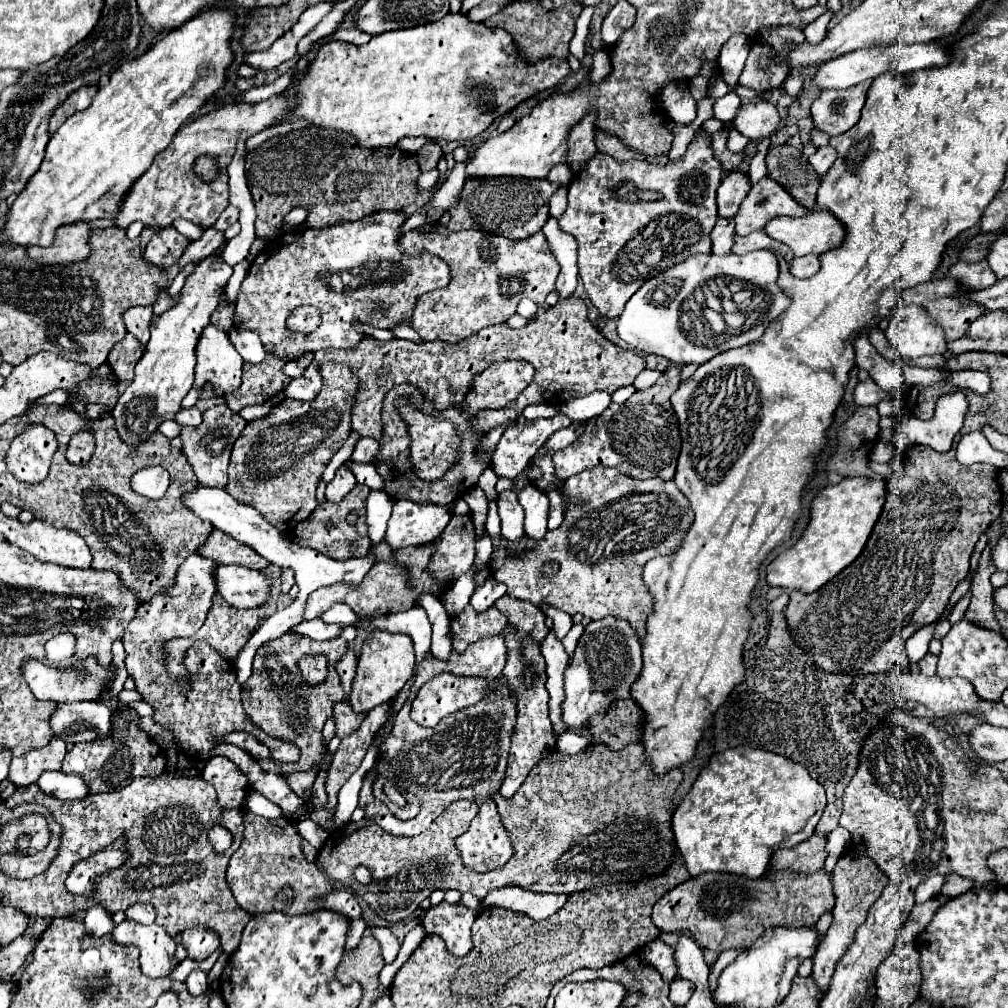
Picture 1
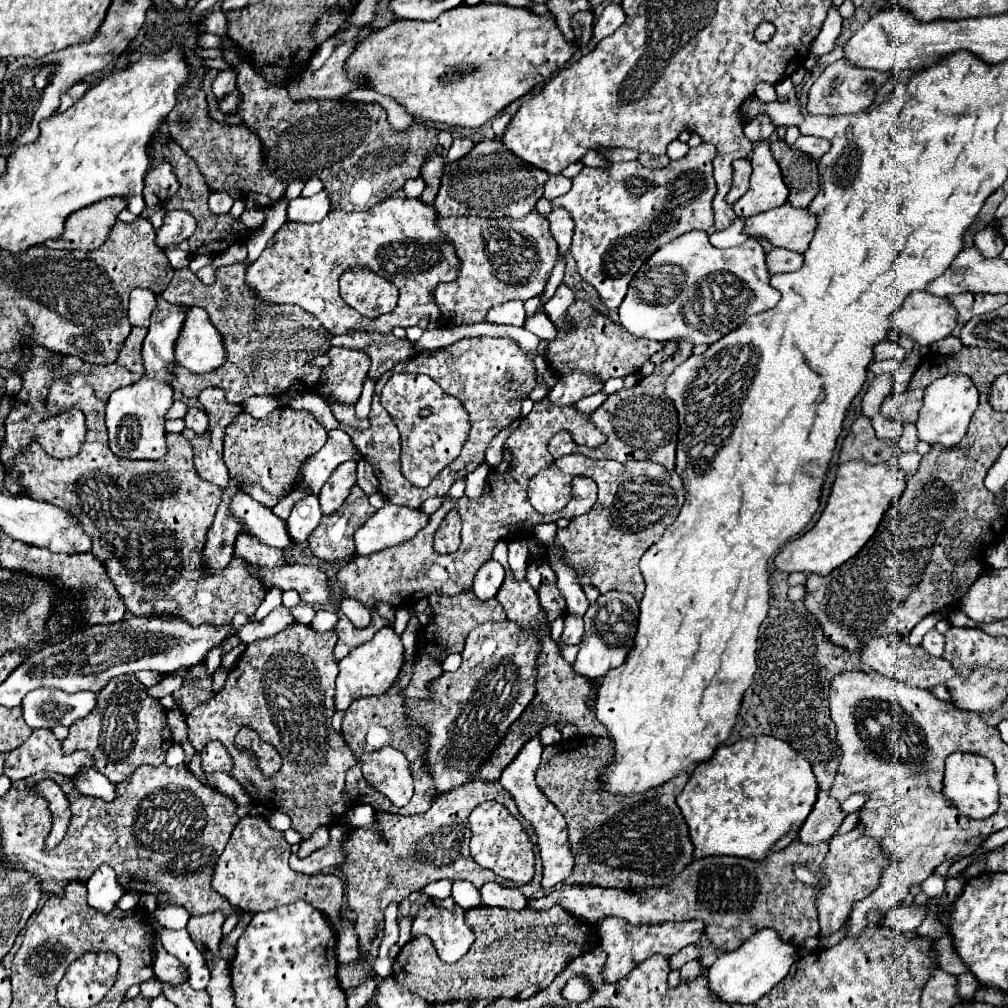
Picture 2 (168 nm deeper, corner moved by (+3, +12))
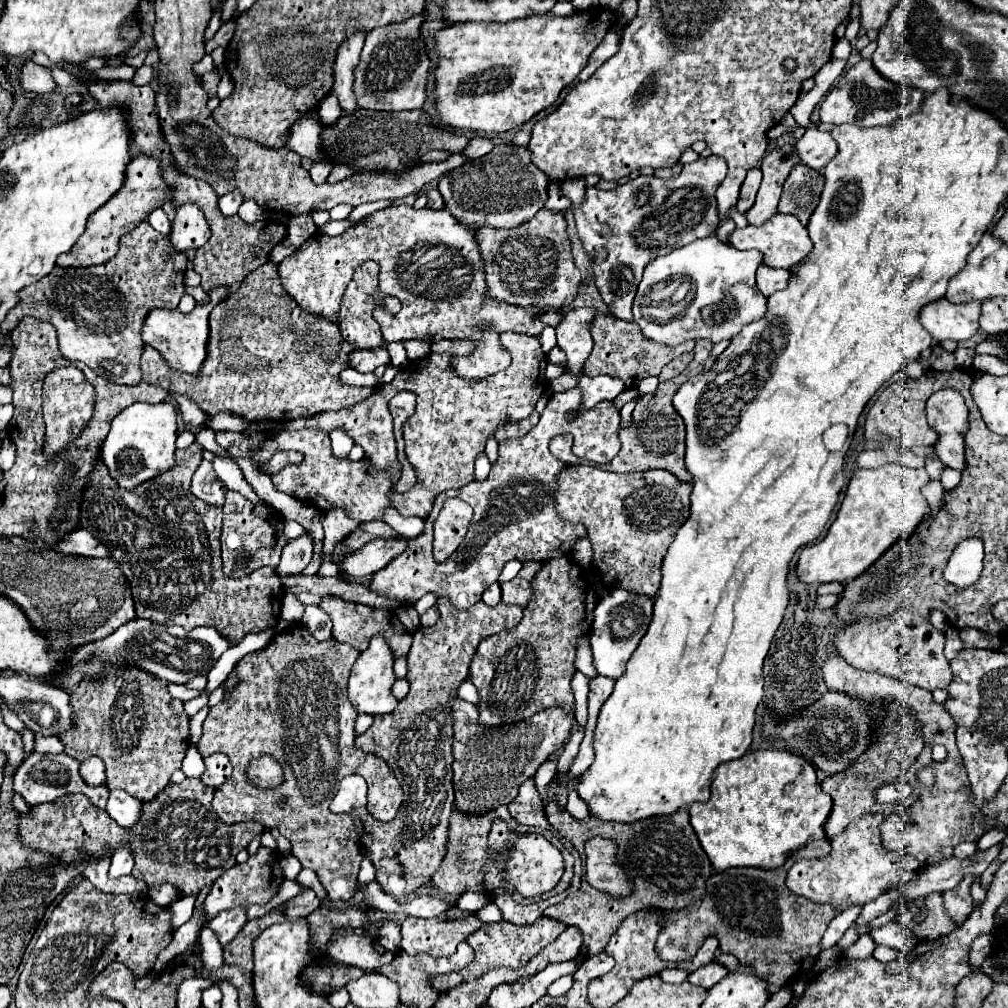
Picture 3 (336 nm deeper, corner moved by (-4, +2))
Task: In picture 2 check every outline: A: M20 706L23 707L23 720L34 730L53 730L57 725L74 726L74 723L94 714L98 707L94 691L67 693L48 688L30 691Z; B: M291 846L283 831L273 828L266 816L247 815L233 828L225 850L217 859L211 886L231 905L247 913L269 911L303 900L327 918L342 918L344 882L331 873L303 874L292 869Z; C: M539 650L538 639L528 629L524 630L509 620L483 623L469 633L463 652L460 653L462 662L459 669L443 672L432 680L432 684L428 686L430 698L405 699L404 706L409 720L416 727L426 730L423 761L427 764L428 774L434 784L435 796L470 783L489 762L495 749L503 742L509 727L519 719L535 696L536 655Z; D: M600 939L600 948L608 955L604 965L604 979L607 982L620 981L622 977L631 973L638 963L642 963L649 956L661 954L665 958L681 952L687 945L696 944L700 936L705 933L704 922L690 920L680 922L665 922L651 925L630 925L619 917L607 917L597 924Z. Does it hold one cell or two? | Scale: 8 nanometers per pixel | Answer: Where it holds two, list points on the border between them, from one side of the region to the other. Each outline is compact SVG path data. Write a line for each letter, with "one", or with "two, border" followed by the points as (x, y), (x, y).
A: one
B: one
C: one
D: one

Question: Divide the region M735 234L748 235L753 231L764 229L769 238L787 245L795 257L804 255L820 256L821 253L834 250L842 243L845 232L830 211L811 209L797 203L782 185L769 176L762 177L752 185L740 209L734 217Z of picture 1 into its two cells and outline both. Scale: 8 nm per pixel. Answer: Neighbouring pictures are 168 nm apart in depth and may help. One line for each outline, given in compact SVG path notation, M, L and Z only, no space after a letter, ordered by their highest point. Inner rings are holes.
M769 176L762 177L756 185L752 185L740 204L734 217L735 234L743 236L762 230L774 217L802 217L811 211L811 208L797 203L777 181Z
M812 209L807 215L802 217L778 216L766 223L764 233L769 238L787 245L795 257L804 255L820 256L821 253L834 250L842 243L845 232L843 225L838 222L835 215L830 211Z

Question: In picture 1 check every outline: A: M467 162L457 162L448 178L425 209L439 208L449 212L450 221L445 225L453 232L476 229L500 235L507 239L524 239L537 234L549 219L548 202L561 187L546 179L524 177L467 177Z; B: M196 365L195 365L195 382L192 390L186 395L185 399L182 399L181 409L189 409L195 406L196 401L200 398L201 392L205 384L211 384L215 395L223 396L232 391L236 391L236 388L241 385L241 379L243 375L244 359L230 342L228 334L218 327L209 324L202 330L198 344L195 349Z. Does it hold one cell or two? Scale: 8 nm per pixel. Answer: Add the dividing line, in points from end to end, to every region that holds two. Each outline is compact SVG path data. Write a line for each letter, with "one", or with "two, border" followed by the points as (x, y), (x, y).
A: two, border (467, 177), (461, 186), (456, 204), (448, 211)
B: one

